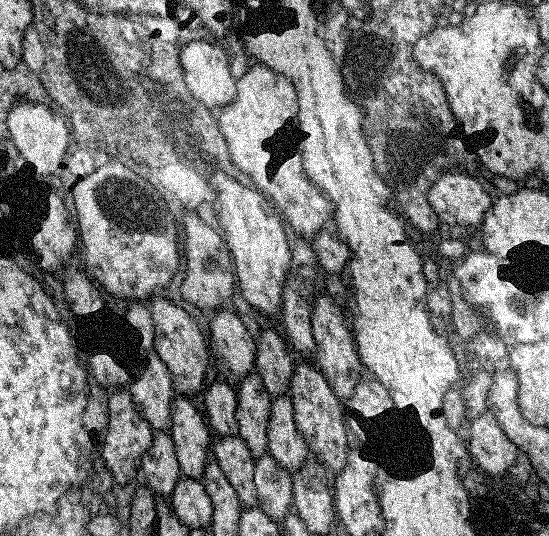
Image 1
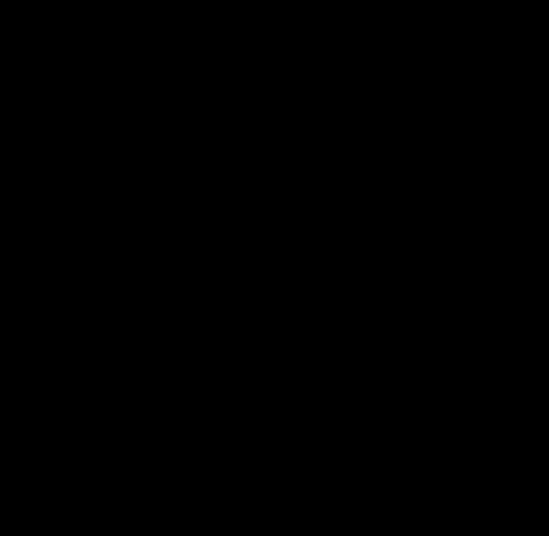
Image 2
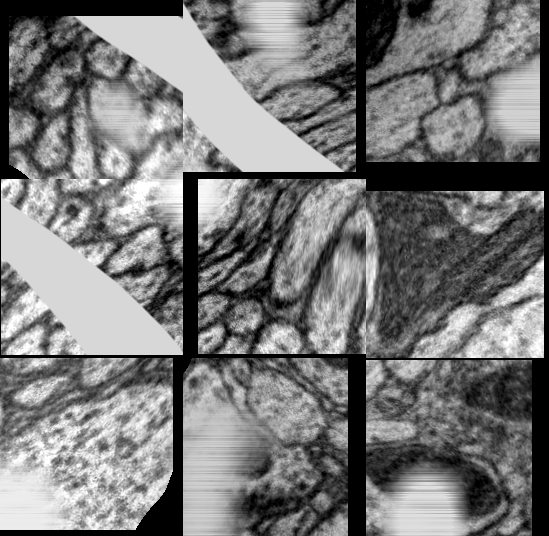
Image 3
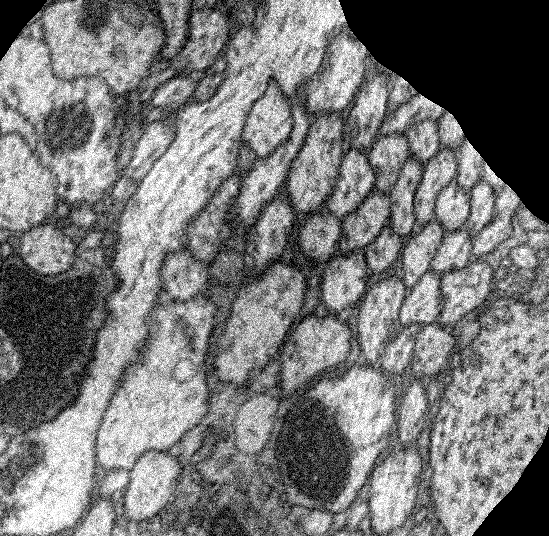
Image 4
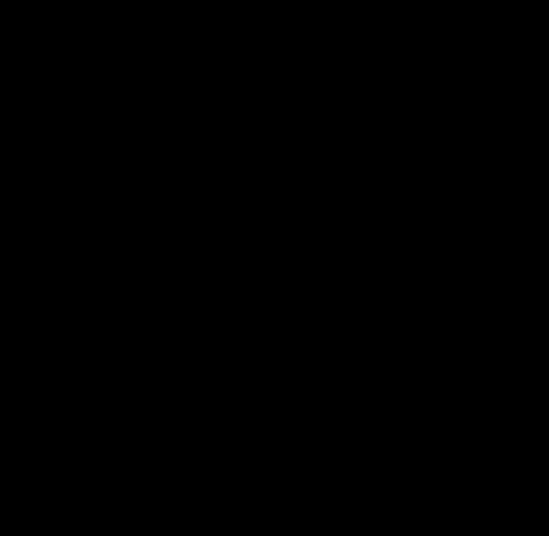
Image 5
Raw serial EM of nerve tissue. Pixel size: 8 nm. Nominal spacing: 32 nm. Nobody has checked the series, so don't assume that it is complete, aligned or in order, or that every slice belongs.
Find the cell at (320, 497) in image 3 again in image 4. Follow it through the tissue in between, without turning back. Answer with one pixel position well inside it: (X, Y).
(125, 188)

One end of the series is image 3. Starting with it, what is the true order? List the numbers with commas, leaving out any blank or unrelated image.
3, 4, 1

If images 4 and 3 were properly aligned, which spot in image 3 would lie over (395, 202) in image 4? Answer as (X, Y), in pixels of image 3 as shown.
(150, 103)

